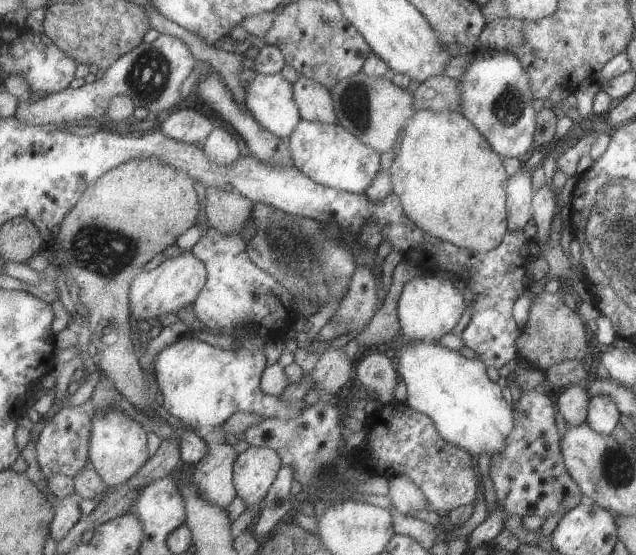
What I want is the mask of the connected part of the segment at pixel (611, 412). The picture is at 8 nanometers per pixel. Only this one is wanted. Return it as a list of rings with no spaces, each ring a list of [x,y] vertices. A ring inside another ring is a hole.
[[[610,396],[589,398],[586,422],[598,434],[611,435],[620,420],[620,411]]]

